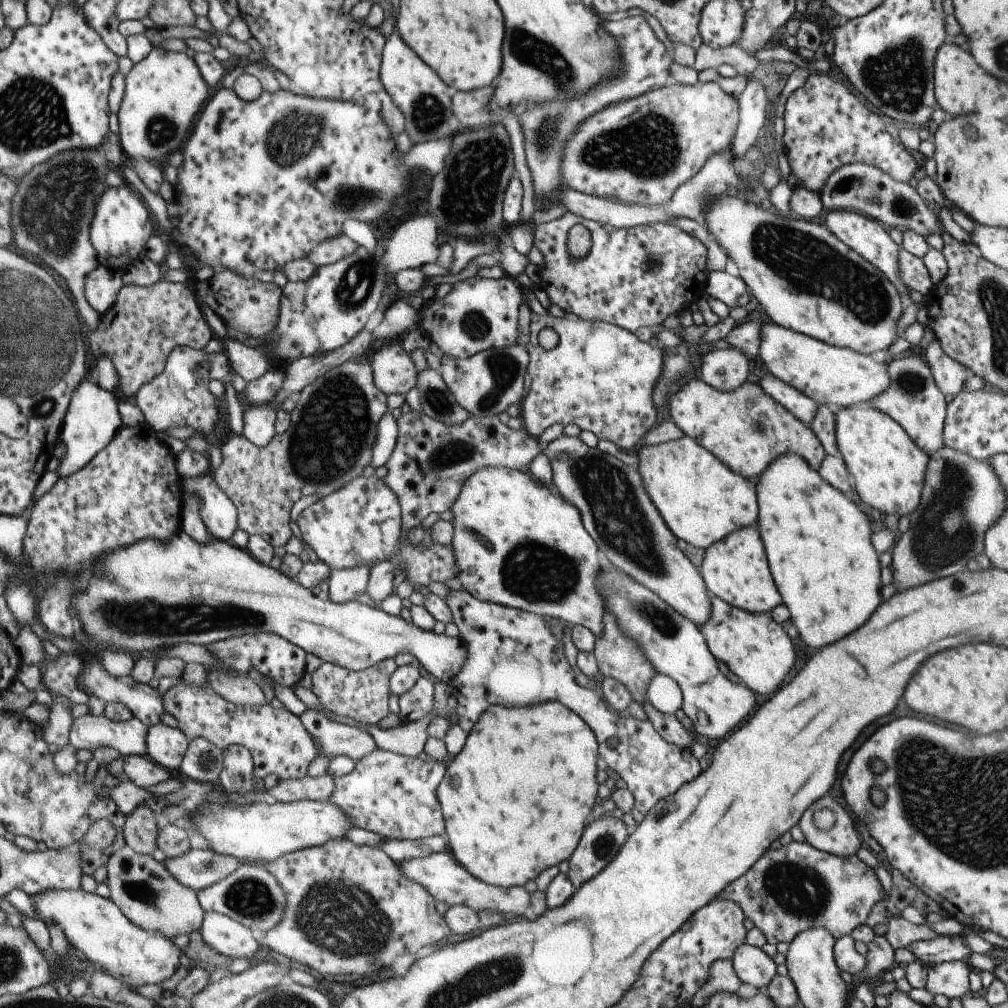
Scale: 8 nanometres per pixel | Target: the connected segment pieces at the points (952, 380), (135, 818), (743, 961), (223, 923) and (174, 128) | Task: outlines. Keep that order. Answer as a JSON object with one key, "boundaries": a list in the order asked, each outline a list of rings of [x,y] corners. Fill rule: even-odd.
{"boundaries":[[[[933,336],[933,339],[924,349],[924,360],[931,372],[931,378],[935,382],[935,386],[945,394],[949,396],[955,396],[961,388],[963,388],[963,382],[967,375],[965,366],[961,362],[957,362],[952,358],[949,358],[939,343]]],[[[145,804],[135,806],[123,822],[122,836],[125,845],[139,854],[151,855],[157,848],[155,838],[160,829],[156,820],[157,813],[151,811]]],[[[740,944],[730,958],[737,978],[743,984],[764,990],[776,975],[775,963],[759,947]]],[[[204,912],[198,929],[201,940],[223,956],[231,959],[251,960],[257,956],[261,943],[253,939],[251,932],[242,924],[217,912]]],[[[153,46],[149,54],[133,64],[124,76],[124,90],[119,108],[116,112],[118,134],[114,137],[123,156],[133,160],[162,160],[173,150],[181,150],[189,138],[189,128],[193,126],[195,116],[207,102],[207,86],[199,74],[194,59],[185,53],[168,51],[160,46]]]]}

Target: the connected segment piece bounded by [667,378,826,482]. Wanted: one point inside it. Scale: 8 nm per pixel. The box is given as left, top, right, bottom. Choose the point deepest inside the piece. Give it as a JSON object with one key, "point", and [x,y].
{"point":[744,428]}

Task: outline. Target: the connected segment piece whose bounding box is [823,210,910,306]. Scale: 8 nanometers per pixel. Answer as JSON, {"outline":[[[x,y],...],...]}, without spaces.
{"outline":[[[829,210],[829,212],[825,212],[823,225],[837,240],[840,240],[847,248],[856,252],[863,260],[867,260],[869,264],[873,264],[879,272],[883,272],[885,274],[885,278],[897,288],[897,292],[899,292],[899,296],[901,296],[902,302],[904,306],[910,302],[907,298],[909,296],[909,289],[905,284],[901,284],[901,280],[899,280],[899,270],[897,270],[897,258],[899,258],[899,248],[900,245],[895,244],[893,240],[889,237],[887,229],[875,219],[864,217],[861,214],[857,214],[853,212],[853,210]]]}

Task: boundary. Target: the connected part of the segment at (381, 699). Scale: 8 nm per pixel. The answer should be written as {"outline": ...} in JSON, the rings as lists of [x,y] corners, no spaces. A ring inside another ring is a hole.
{"outline":[[[392,658],[380,660],[377,664],[360,671],[352,671],[331,663],[321,663],[311,674],[311,692],[320,704],[337,716],[349,717],[361,724],[375,725],[383,716],[387,716],[387,697],[389,677],[395,670]]]}

